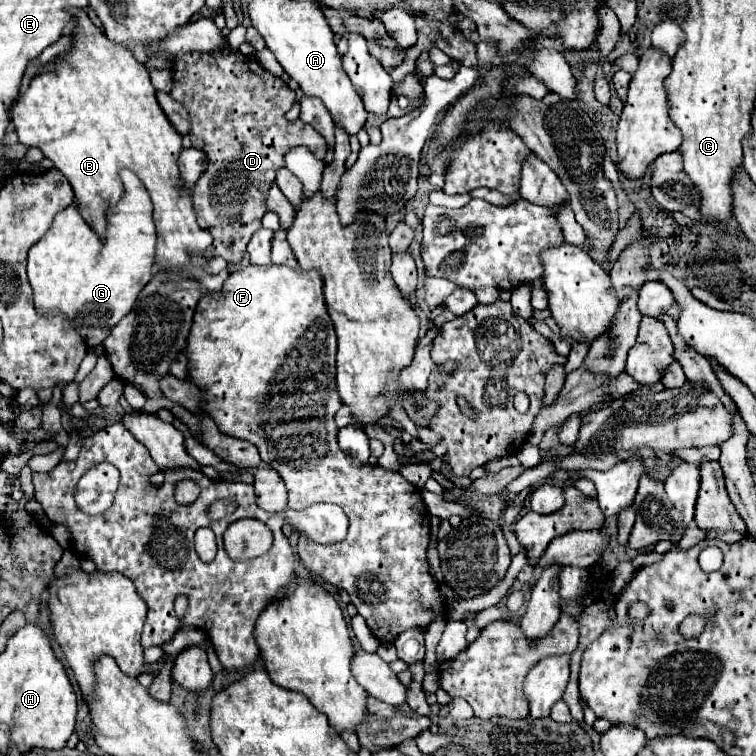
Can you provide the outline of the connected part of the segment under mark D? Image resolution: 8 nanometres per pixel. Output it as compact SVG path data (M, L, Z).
M229 43L215 51L195 51L195 53L179 53L173 63L173 91L171 95L185 105L191 117L191 143L195 149L205 151L209 163L207 171L199 177L191 199L193 209L197 213L197 225L207 229L213 235L213 245L205 249L205 257L223 257L227 263L241 263L249 239L259 231L261 219L269 213L267 195L271 185L275 183L275 175L281 167L285 167L285 155L293 147L307 147L319 161L325 159L327 143L311 125L303 121L287 121L285 113L295 103L295 91L287 87L281 77L275 77L267 69L259 65L257 59L249 59L239 51L233 51Z

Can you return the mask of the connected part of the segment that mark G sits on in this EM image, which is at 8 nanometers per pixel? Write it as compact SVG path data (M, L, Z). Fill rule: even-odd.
M123 173L123 187L125 187L125 193L123 193L123 201L119 201L117 205L113 205L113 209L111 211L107 211L107 237L105 239L101 239L89 225L87 225L87 221L83 219L83 215L81 215L81 211L79 211L79 207L77 207L77 203L73 203L73 205L69 205L67 209L63 209L63 211L59 211L57 215L55 215L55 219L53 219L53 223L51 223L51 227L47 229L47 233L29 249L29 261L27 261L27 275L29 275L29 281L31 281L31 287L33 287L33 293L35 293L35 307L37 307L37 311L41 311L41 313L47 313L47 311L55 311L55 309L59 309L59 311L63 311L71 321L73 321L73 325L77 327L77 331L79 331L79 335L85 339L85 343L89 345L89 347L97 347L97 345L101 345L105 339L107 339L107 335L111 333L111 329L131 311L131 307L133 307L133 303L135 303L135 299L137 299L137 295L139 295L139 291L151 281L151 277L153 277L153 267L155 267L155 225L153 225L153 203L151 203L151 199L149 199L149 193L147 193L147 189L145 189L145 185L141 183L141 179L135 175L135 173Z

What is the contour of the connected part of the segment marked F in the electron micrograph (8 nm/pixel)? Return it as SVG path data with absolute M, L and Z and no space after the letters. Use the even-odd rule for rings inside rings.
M285 265L241 267L229 275L221 291L201 297L185 351L189 359L189 379L203 391L203 413L215 421L221 433L245 439L259 449L261 459L285 481L289 509L333 503L343 507L349 517L347 537L337 545L317 545L307 537L299 537L297 551L311 571L311 577L347 591L351 603L381 645L391 645L397 635L411 627L427 629L441 613L447 615L449 605L445 597L441 601L439 583L429 573L427 547L431 539L431 513L427 513L419 489L395 471L349 459L337 443L339 427L335 425L335 413L343 405L335 383L337 337L325 307L321 277L313 271L299 271Z

